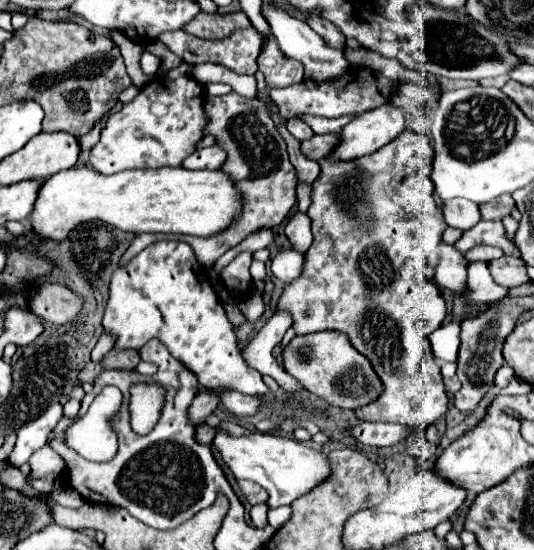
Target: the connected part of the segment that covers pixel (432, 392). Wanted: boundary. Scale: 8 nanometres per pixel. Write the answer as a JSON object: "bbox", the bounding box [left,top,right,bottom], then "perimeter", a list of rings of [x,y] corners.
{"bbox":[277,130,449,434],"perimeter":[[[405,130],[405,132],[401,132],[401,136],[397,136],[397,140],[389,142],[387,146],[379,148],[377,152],[373,152],[369,156],[361,156],[361,158],[355,158],[351,162],[349,160],[343,160],[343,162],[341,160],[329,160],[329,158],[321,158],[317,162],[321,166],[321,172],[319,172],[319,178],[313,182],[313,204],[309,206],[309,212],[307,212],[311,216],[311,220],[313,220],[313,224],[311,224],[313,244],[307,250],[307,258],[305,258],[307,262],[305,262],[303,276],[285,286],[285,292],[283,292],[281,300],[279,300],[277,310],[289,310],[293,314],[293,326],[295,326],[297,334],[311,334],[311,332],[323,332],[323,330],[339,330],[339,332],[347,334],[347,338],[353,344],[353,348],[357,352],[361,352],[373,364],[373,370],[377,372],[377,376],[383,382],[383,392],[371,404],[353,410],[359,420],[403,424],[403,426],[407,426],[411,430],[411,434],[425,434],[431,424],[435,424],[441,416],[447,414],[447,404],[449,404],[449,398],[447,398],[447,392],[445,392],[445,384],[443,384],[443,376],[441,376],[441,370],[439,370],[439,366],[435,362],[435,356],[433,356],[431,344],[429,344],[429,334],[433,330],[437,330],[441,326],[443,318],[445,318],[445,300],[443,300],[439,288],[433,282],[429,282],[423,276],[423,272],[419,272],[413,266],[413,262],[417,260],[415,258],[415,248],[417,246],[427,246],[427,244],[435,246],[437,222],[439,222],[439,228],[443,226],[441,214],[439,214],[439,210],[435,206],[435,200],[431,196],[433,194],[433,182],[431,182],[433,146],[431,146],[431,142],[429,142],[429,138],[425,134],[415,134],[413,130]]]}

